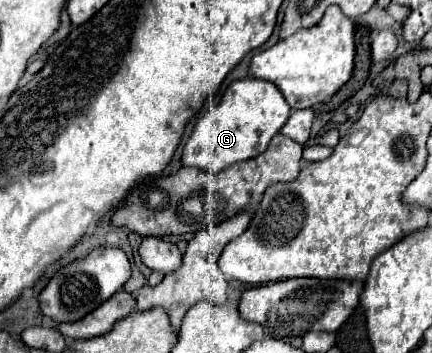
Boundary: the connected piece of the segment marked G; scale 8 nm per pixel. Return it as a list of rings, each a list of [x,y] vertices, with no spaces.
[[[239,79],[233,81],[221,103],[211,106],[203,113],[191,137],[183,149],[183,165],[201,167],[209,173],[219,173],[221,169],[257,157],[267,149],[267,143],[273,135],[279,133],[283,123],[287,123],[291,115],[291,107],[287,105],[281,91],[265,79]]]

